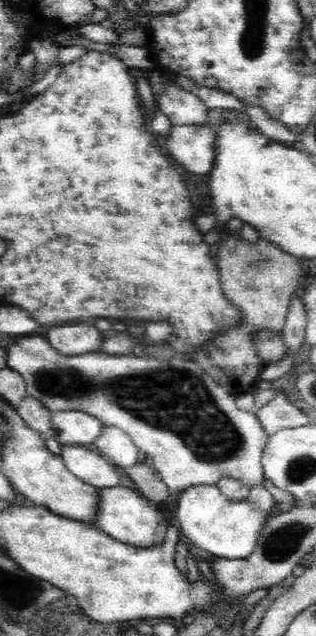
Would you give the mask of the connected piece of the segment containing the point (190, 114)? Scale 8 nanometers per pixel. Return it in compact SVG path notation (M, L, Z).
M170 83L157 97L161 110L174 126L207 124L209 108L192 92L176 83Z

